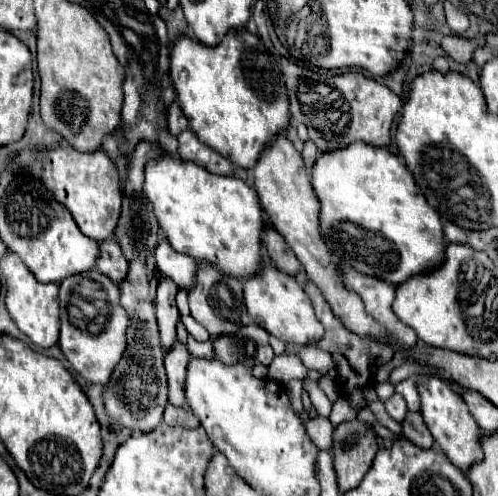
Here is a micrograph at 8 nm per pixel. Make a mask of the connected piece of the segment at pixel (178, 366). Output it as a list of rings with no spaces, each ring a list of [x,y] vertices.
[[[175,342],[165,356],[165,370],[169,378],[169,402],[175,406],[187,406],[183,388],[185,388],[185,366],[189,362],[189,352],[183,342]]]

